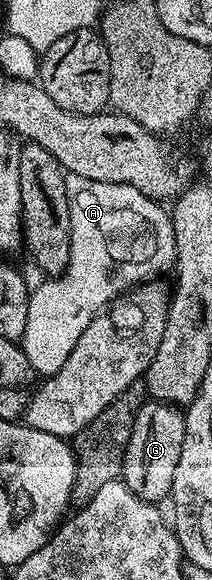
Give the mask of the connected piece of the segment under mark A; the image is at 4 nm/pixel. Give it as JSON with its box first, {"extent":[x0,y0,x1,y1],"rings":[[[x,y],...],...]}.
{"extent":[22,173,176,374],"rings":[[[68,173],[64,178],[66,195],[70,207],[70,259],[66,271],[59,277],[44,279],[40,286],[28,294],[26,331],[22,348],[26,359],[30,359],[33,374],[57,373],[66,363],[66,355],[74,351],[78,335],[90,327],[90,323],[101,312],[107,310],[117,297],[127,294],[133,287],[151,282],[159,273],[164,273],[176,264],[174,227],[169,210],[161,202],[151,201],[138,187],[126,183],[102,183],[94,179]]]}

